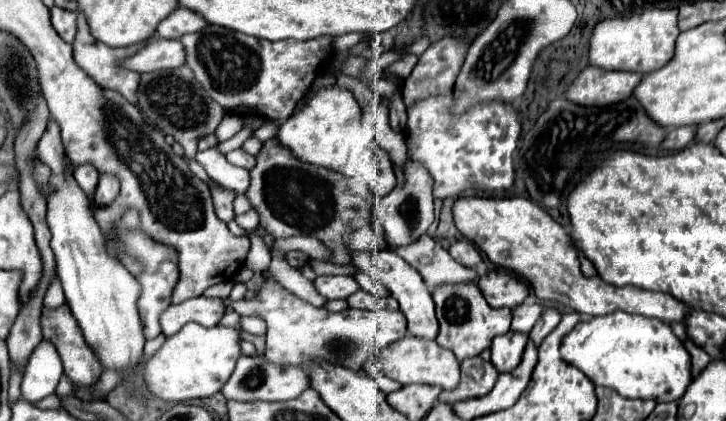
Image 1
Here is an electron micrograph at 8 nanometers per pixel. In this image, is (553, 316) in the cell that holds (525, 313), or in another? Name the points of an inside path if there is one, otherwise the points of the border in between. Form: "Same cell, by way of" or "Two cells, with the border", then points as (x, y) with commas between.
Two cells, with the border (529, 334), (532, 331), (532, 328), (534, 328), (534, 326), (536, 325), (536, 322), (538, 322), (538, 320), (542, 317), (544, 309)

